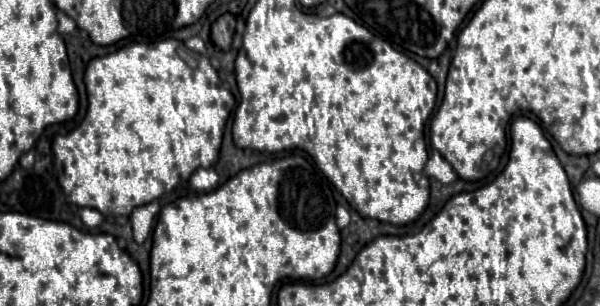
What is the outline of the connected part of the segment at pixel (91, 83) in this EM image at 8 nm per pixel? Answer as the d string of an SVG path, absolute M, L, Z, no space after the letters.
M163 40L163 42L159 42L159 46L153 46L153 48L147 48L147 44L131 44L131 46L125 46L125 48L117 50L117 52L113 52L113 54L95 58L87 66L85 86L87 86L87 96L89 96L89 108L87 108L85 120L71 134L57 136L53 140L55 160L59 164L63 164L63 176L61 176L59 182L63 186L63 192L67 194L69 202L73 202L77 206L83 206L83 208L85 206L95 208L103 216L129 216L135 208L161 198L167 190L173 192L181 184L181 180L189 180L195 170L211 168L217 162L219 148L221 148L221 138L223 138L223 128L225 128L225 122L227 122L231 110L235 108L235 98L221 84L219 74L211 68L209 60L205 56L189 50L183 42L179 42L179 40Z

